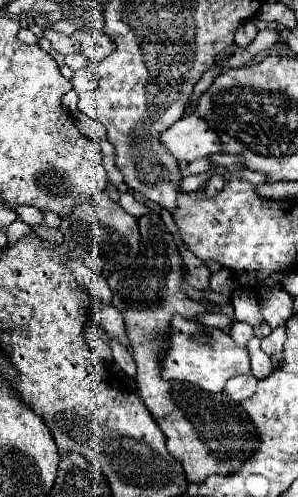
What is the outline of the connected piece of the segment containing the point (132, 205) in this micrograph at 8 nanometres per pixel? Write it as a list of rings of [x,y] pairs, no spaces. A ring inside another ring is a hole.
[[[130,191],[120,195],[119,204],[121,204],[121,208],[123,208],[127,214],[131,214],[131,216],[135,216],[135,218],[139,218],[141,214],[153,213],[152,210],[138,203]]]

